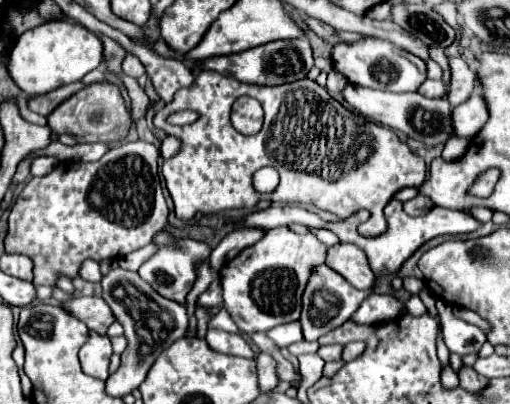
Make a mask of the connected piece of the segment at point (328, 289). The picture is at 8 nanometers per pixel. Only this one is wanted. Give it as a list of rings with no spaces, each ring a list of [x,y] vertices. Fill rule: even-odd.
[[[327,264],[313,268],[313,274],[305,286],[305,294],[303,294],[303,312],[301,312],[301,326],[303,326],[303,336],[305,340],[317,340],[323,334],[327,334],[329,330],[341,326],[345,320],[349,320],[355,310],[359,308],[359,304],[369,296],[369,290],[357,290],[353,286],[349,286],[349,282],[345,282],[341,278],[341,274],[333,272]]]

